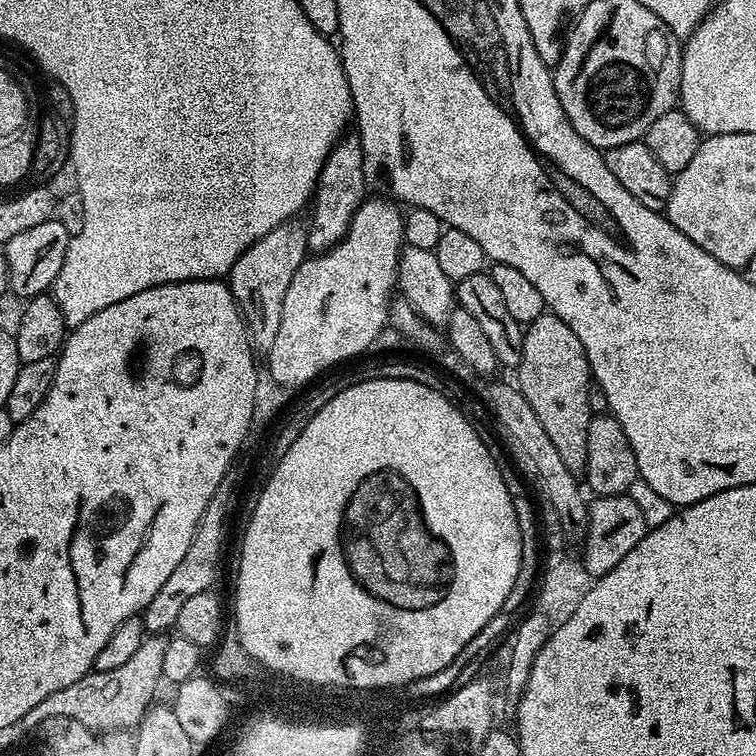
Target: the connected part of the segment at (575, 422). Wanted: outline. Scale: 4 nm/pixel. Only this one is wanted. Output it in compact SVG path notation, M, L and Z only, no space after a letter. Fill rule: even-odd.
M551 314L539 316L536 321L524 328L522 342L522 358L518 365L518 387L521 394L534 406L534 414L538 414L538 422L546 429L550 442L558 449L562 462L566 462L566 470L575 474L583 473L586 466L586 434L594 413L590 410L590 402L586 402L586 390L590 383L586 350L582 350L582 342L578 342L578 334L562 322L562 318Z

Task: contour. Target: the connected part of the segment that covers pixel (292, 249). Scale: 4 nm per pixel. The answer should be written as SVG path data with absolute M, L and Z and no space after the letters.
M296 223L279 224L270 230L270 234L258 238L258 242L246 249L238 262L234 262L226 277L227 286L240 308L248 340L260 354L266 354L274 346L274 338L282 322L282 298L286 298L286 290L290 282L294 282L298 266L302 266L302 262L310 255L307 227L303 223Z

